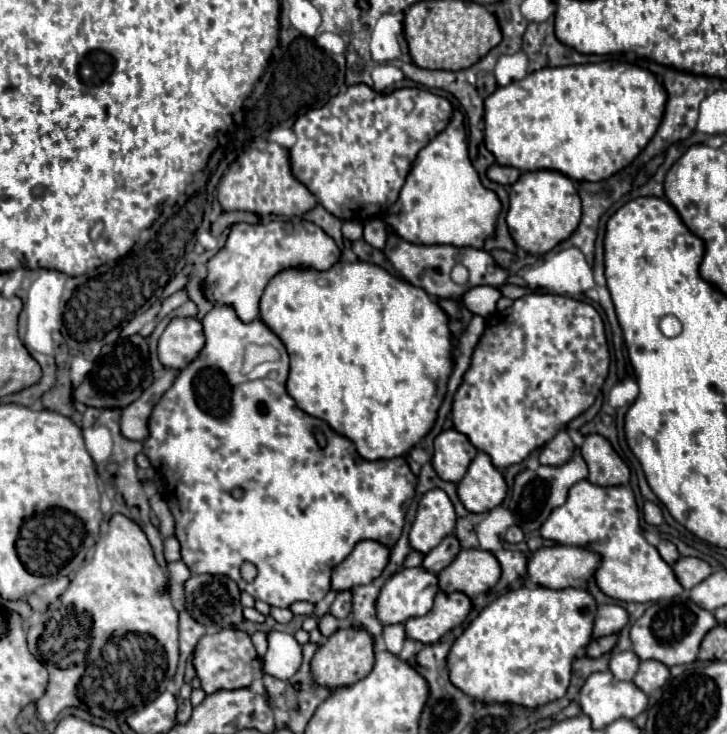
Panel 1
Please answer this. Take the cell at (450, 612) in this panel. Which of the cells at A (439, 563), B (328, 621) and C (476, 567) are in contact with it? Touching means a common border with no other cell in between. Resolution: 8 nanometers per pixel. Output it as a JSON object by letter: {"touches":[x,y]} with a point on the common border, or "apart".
{"A":"apart","B":"apart","C":{"touches":[459,591]}}

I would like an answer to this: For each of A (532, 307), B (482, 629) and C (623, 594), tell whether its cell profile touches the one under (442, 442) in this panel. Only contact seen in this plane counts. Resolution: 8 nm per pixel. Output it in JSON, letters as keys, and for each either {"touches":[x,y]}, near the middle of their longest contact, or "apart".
{"A":{"touches":[467,437]},"B":"apart","C":"apart"}

